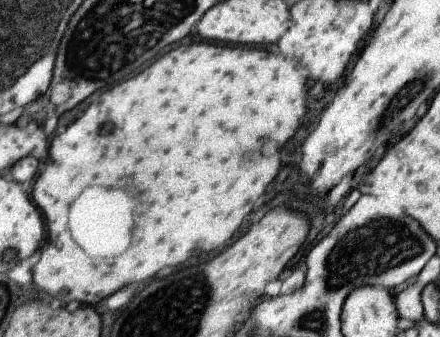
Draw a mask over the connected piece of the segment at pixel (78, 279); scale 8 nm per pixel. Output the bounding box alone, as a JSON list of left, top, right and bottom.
[33,42,307,304]

